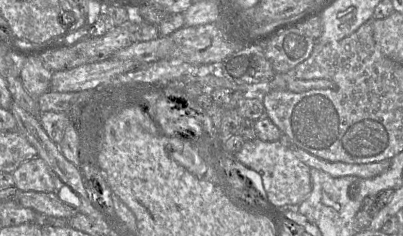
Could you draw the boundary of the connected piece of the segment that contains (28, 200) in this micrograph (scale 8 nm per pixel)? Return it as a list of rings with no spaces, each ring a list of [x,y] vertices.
[[[20,191],[17,202],[26,208],[53,217],[70,219],[78,208],[63,202],[56,192]]]

